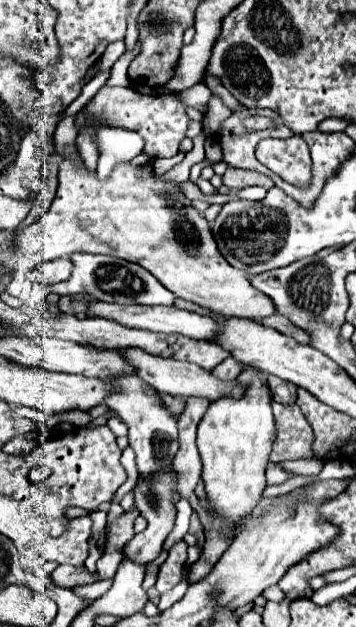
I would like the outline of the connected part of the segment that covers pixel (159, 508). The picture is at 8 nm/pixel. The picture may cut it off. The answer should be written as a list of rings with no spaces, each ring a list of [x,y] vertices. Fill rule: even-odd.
[[[168,467],[156,471],[152,475],[148,475],[148,477],[138,477],[138,483],[132,489],[132,493],[134,493],[134,505],[140,511],[140,515],[148,521],[148,527],[146,527],[144,533],[136,533],[128,541],[128,545],[124,549],[124,557],[132,559],[134,563],[146,565],[146,563],[154,561],[160,555],[162,543],[168,537],[168,533],[174,529],[176,515],[178,515],[176,501],[174,501],[174,495],[172,495],[174,493],[174,487],[176,487],[176,473],[172,469],[168,471]]]

